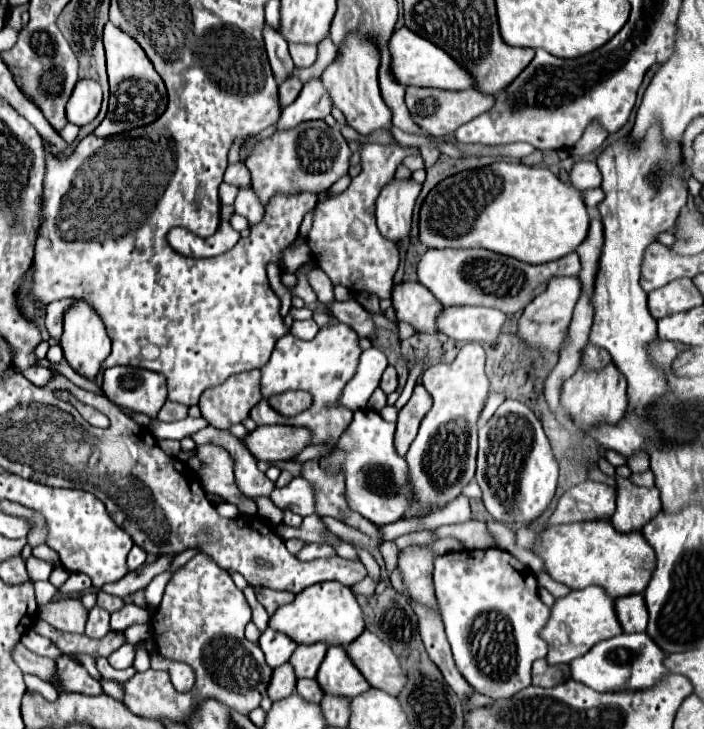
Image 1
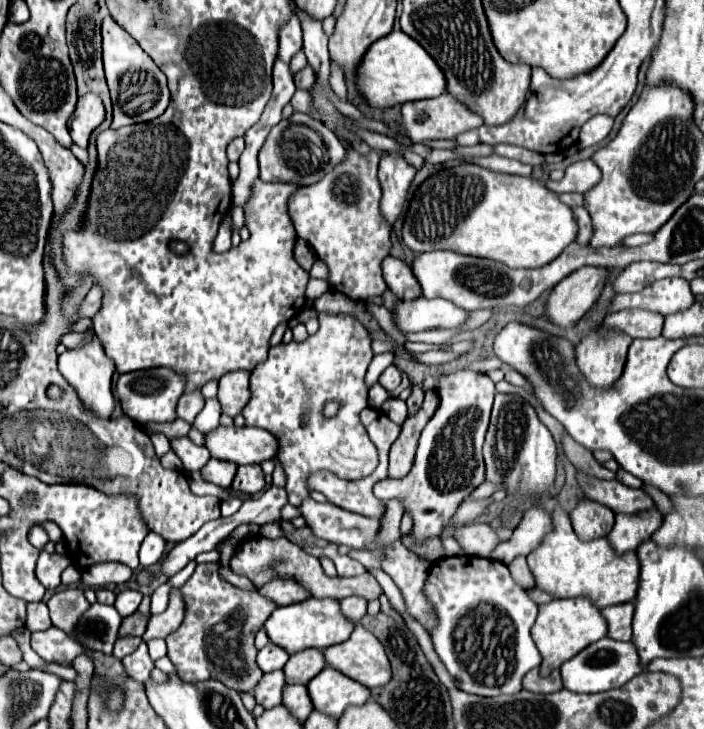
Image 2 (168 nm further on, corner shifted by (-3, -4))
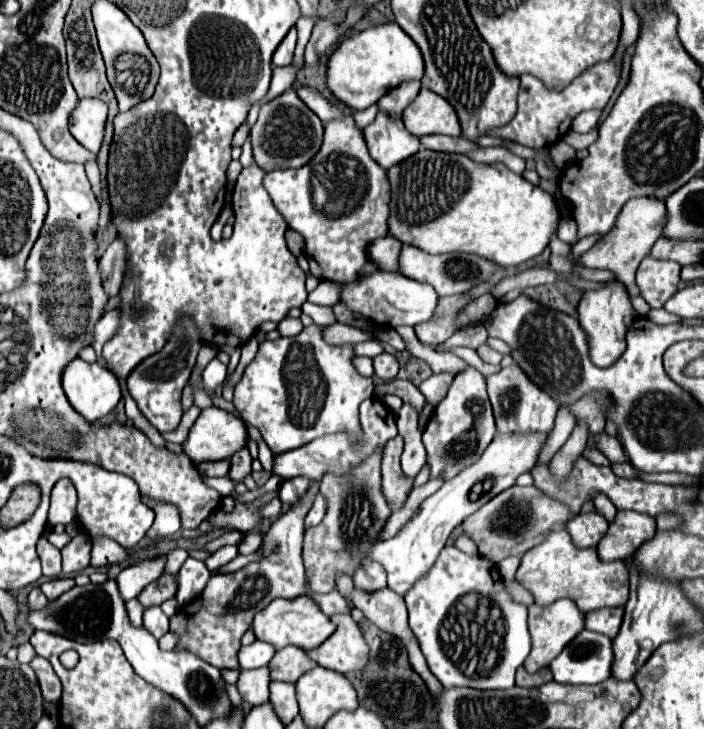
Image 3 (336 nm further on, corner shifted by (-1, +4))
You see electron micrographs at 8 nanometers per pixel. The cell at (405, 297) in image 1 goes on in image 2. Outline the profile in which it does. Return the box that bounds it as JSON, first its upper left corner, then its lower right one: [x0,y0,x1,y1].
[382,256,422,300]

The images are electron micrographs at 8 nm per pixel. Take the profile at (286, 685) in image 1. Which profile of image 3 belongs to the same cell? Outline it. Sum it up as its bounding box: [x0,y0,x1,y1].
[236,668,270,706]

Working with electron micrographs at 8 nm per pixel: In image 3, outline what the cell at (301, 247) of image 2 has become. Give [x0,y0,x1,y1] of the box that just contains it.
[286,230,304,256]

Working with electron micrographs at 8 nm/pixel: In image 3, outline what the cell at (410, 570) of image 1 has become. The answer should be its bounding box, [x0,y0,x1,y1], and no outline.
[422,368,496,478]

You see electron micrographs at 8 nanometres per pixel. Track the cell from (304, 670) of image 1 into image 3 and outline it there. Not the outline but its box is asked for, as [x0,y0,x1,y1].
[268,646,316,682]

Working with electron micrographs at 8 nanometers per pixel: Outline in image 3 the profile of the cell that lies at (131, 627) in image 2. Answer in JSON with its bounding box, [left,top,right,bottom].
[138,574,178,606]

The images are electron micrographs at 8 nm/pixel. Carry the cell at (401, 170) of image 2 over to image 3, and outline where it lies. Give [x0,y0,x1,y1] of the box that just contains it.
[364,112,420,170]

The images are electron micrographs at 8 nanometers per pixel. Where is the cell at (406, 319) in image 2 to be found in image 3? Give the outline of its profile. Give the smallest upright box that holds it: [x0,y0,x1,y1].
[340,270,438,328]

